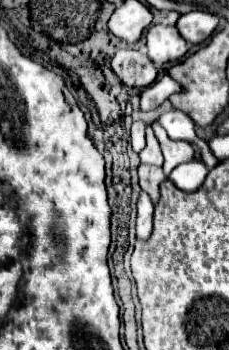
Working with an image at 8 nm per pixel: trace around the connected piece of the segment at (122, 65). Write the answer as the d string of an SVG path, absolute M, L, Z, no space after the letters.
M120 49L112 57L112 69L128 87L144 89L156 81L156 67L148 55L138 49Z

